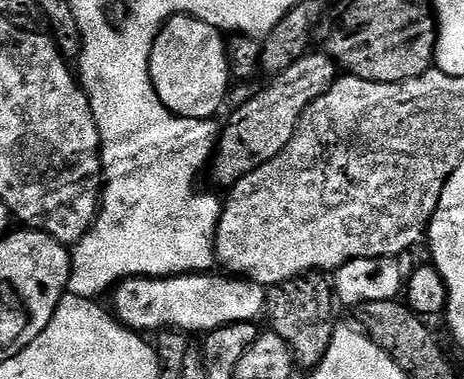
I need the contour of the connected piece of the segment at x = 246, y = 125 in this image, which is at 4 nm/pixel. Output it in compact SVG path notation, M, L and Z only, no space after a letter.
M308 51L296 59L283 73L273 74L269 78L270 86L248 98L231 115L230 122L221 126L208 173L218 180L223 191L233 189L240 179L256 171L256 167L264 167L264 163L276 159L276 155L288 147L304 111L338 80L340 69L335 61L324 51L314 52Z

